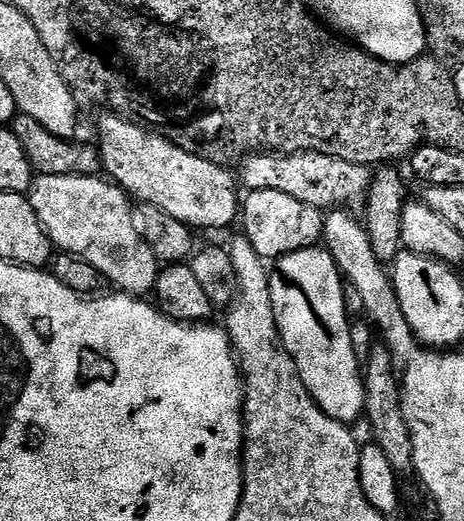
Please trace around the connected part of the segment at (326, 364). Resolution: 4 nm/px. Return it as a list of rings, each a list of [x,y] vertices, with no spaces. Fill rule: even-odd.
[[[315,245],[305,247],[302,251],[296,253],[288,253],[284,257],[273,260],[272,266],[269,268],[270,273],[270,292],[272,293],[272,309],[276,313],[276,325],[278,332],[282,338],[282,344],[286,346],[286,352],[292,357],[292,361],[296,365],[296,369],[300,373],[300,377],[304,381],[304,385],[308,389],[308,393],[320,405],[320,409],[324,409],[324,413],[328,413],[328,417],[332,417],[336,421],[347,425],[354,425],[357,419],[363,418],[366,409],[366,387],[363,376],[360,374],[360,355],[356,352],[356,345],[350,336],[350,324],[352,319],[346,315],[345,295],[348,292],[344,286],[342,274],[338,272],[336,261],[332,261],[332,257],[321,246]]]

